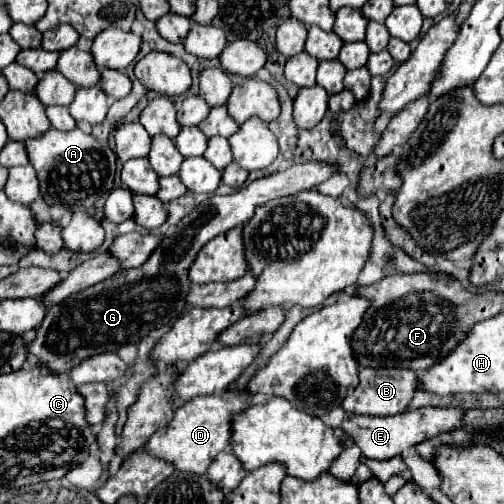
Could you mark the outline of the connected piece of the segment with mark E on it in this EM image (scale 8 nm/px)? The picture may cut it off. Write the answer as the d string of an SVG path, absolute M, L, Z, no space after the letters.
M418 408L394 416L350 416L340 426L340 430L354 440L354 444L364 452L364 456L372 460L388 460L430 436L456 428L458 422L462 422L462 414L464 412L460 408Z

